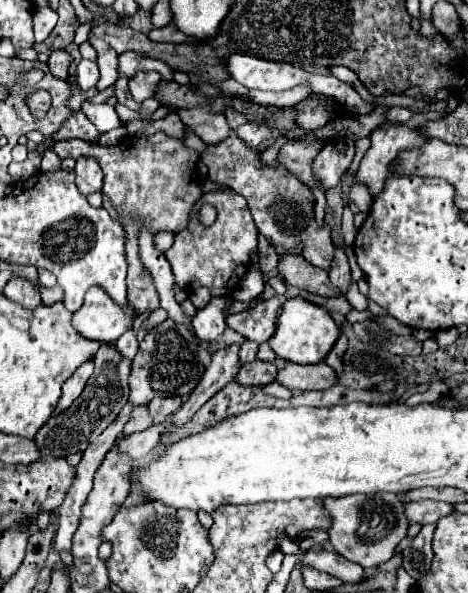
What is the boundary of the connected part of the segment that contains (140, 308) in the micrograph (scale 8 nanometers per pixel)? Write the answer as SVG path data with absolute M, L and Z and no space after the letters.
M155 133L149 137L129 137L113 147L101 147L101 145L85 143L81 139L69 139L69 141L55 143L51 149L61 159L91 155L99 161L105 175L101 193L111 199L127 235L125 255L127 255L127 265L129 265L127 267L129 305L137 311L137 315L153 313L155 309L159 309L159 295L147 267L139 259L137 237L141 229L149 229L153 233L161 233L161 231L177 233L185 229L189 221L189 211L195 205L195 201L201 197L201 185L197 181L199 179L197 151L185 147L179 139L167 137L165 133Z

